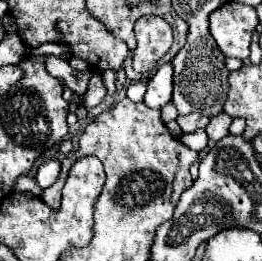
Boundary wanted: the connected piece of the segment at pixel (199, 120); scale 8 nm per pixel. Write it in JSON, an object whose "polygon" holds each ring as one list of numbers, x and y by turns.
{"polygon":[[203,114,177,116,177,124,181,126,183,134,189,134,189,132,195,132,195,130,199,130,199,128,207,128,207,124,209,124,209,116,203,116]]}

